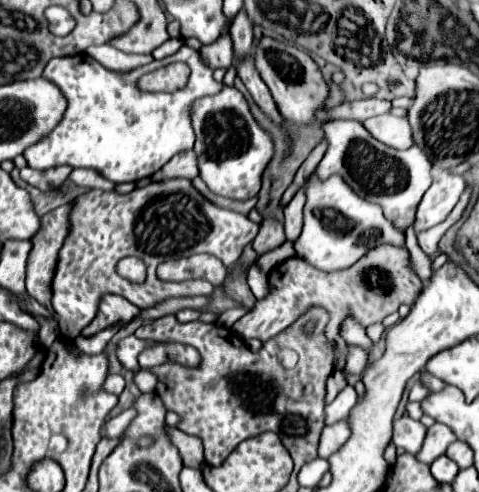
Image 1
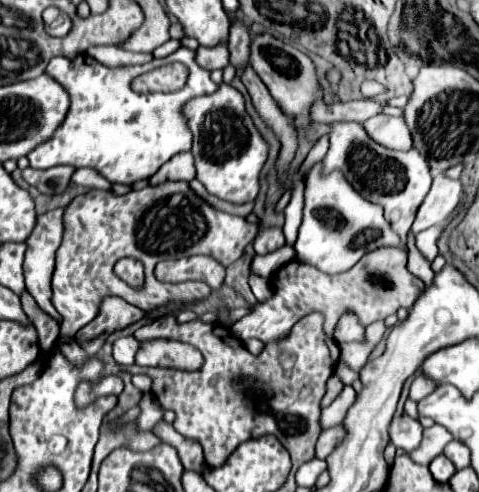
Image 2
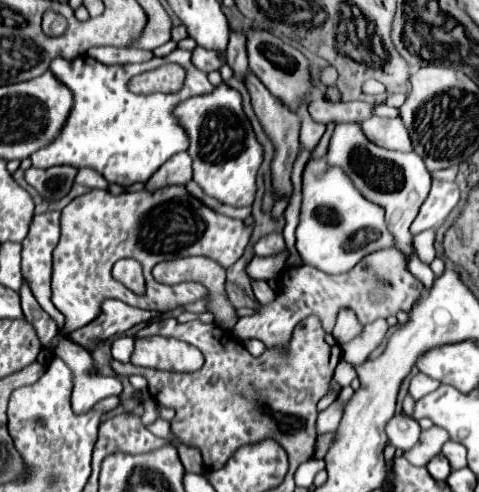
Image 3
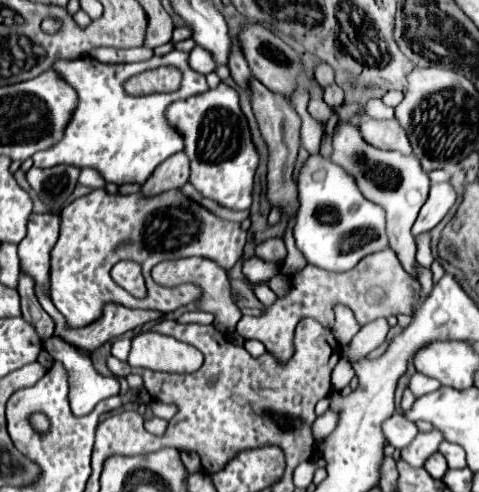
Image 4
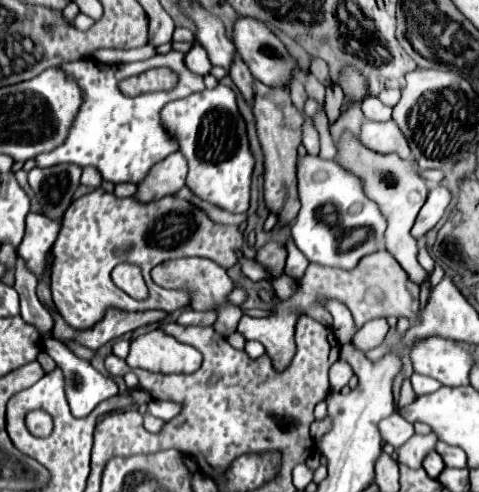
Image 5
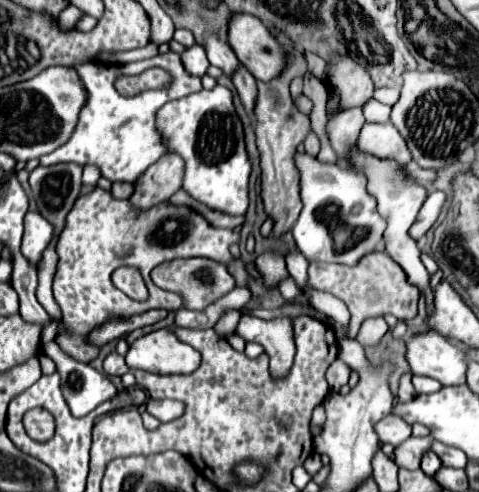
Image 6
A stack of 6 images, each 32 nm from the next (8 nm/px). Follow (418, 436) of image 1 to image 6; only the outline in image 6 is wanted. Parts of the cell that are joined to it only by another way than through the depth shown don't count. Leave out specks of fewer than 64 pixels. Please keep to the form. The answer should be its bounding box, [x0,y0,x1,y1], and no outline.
[376,414,412,446]

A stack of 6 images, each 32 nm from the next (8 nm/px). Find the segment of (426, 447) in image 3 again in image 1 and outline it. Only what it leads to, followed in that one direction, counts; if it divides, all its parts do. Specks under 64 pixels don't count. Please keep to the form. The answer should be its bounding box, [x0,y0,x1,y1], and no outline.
[416,422,456,464]

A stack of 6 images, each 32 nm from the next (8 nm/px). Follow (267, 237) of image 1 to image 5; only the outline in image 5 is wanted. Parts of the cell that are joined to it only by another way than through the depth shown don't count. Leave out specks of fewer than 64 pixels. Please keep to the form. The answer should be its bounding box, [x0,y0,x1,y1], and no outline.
[258,242,286,276]

